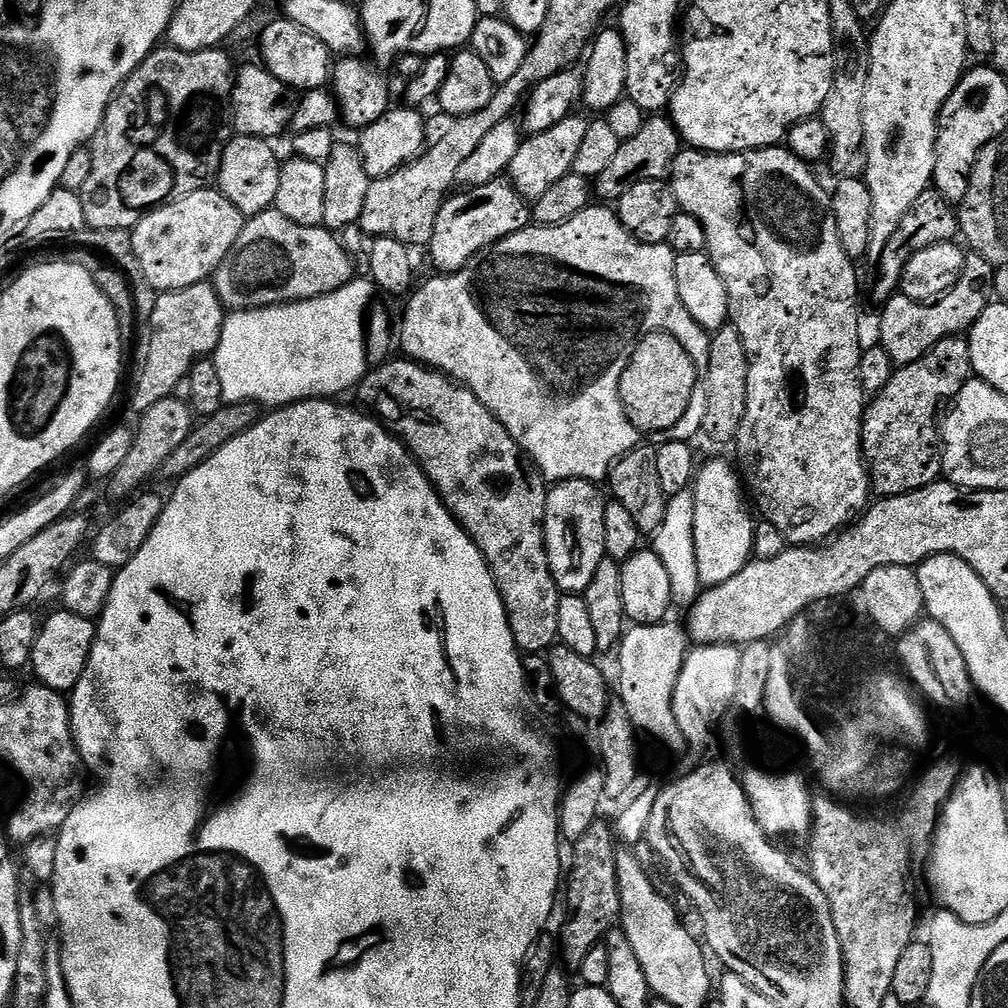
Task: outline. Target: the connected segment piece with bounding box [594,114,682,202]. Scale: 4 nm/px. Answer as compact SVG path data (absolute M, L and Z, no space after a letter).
M652 114L645 119L642 130L638 130L638 134L634 134L634 138L623 141L618 150L618 155L610 161L607 170L602 170L602 174L598 174L594 181L594 192L597 197L601 196L601 201L615 202L622 198L622 194L626 194L626 190L630 190L630 186L638 186L638 182L650 182L651 180L668 180L672 171L672 163L674 158L682 150L682 141L676 127L672 125L671 119L664 114Z

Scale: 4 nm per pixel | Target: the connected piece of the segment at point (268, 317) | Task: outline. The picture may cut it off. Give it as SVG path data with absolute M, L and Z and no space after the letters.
M353 278L346 286L318 298L225 315L222 338L214 353L224 404L254 404L275 410L299 400L340 398L343 392L351 388L353 391L370 368L364 333L365 315L374 300L374 285L371 279L363 279Z

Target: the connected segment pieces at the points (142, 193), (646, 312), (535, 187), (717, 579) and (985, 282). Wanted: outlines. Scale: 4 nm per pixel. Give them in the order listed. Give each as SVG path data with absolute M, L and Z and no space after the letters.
M171 46L157 47L153 52L138 65L128 79L120 85L106 114L102 118L100 128L90 141L90 151L92 153L92 165L90 166L90 178L86 178L86 186L82 186L79 192L82 198L82 211L86 213L86 222L89 228L98 230L129 230L136 227L136 224L144 217L146 212L159 208L160 205L176 199L178 196L185 196L191 192L197 192L209 187L220 175L220 162L226 145L232 141L234 135L234 125L232 123L232 81L234 79L234 63L230 57L224 53L223 47L207 48L201 52L183 52Z
M589 206L574 218L562 222L558 226L542 228L529 226L520 232L510 234L502 238L497 244L491 244L489 248L483 248L461 272L449 272L447 274L432 274L432 277L407 297L408 305L404 308L404 317L398 320L398 344L404 347L403 355L409 360L415 360L417 364L424 364L427 368L434 368L438 372L449 376L456 383L470 389L494 414L502 426L518 442L518 446L524 451L525 456L540 469L541 476L548 482L562 480L591 480L593 482L607 481L612 467L616 461L622 459L627 452L632 452L641 443L641 432L631 424L630 418L623 406L620 397L619 382L623 372L631 362L636 345L644 336L652 332L669 332L682 344L686 354L693 360L698 370L706 370L710 366L710 333L686 311L682 306L682 298L678 298L678 282L674 282L674 266L676 265L676 253L668 243L642 244L635 240L622 226L620 217L608 206L595 208Z
M573 114L562 122L550 126L550 130L542 130L542 134L525 135L518 146L518 154L514 154L514 162L510 162L506 176L518 190L525 202L535 202L555 186L562 178L572 175L574 157L578 154L580 143L584 141L590 120L587 115Z
M712 460L699 467L693 481L695 502L695 558L703 587L721 585L745 568L755 551L755 519L744 500L744 486L737 469L724 460Z
M972 254L964 261L964 273L954 288L931 304L916 304L897 294L883 305L880 316L879 347L890 354L893 365L918 362L934 346L951 336L967 333L982 318L982 310L993 304L996 296L996 268L986 258Z

